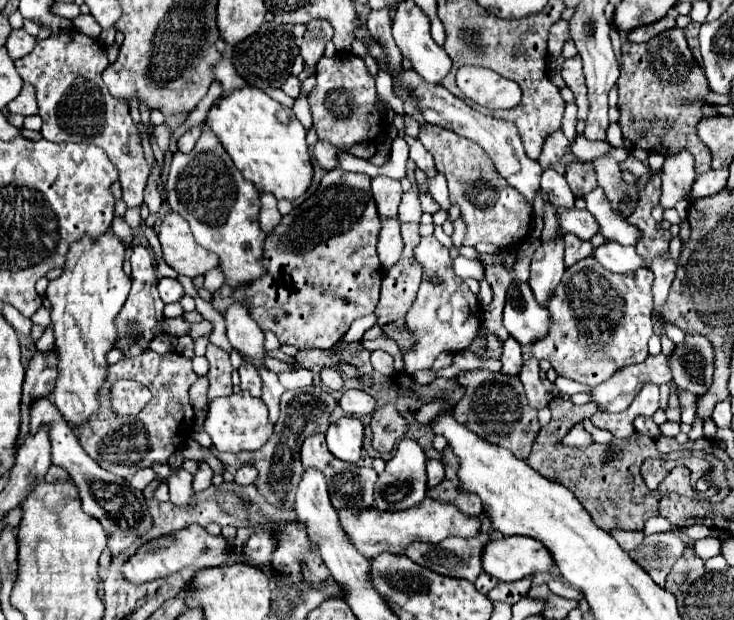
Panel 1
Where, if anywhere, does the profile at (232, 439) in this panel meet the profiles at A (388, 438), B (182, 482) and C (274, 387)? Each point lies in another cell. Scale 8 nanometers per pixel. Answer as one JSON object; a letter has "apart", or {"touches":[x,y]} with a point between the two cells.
{"A":"apart","B":"apart","C":{"touches":[267,409]}}

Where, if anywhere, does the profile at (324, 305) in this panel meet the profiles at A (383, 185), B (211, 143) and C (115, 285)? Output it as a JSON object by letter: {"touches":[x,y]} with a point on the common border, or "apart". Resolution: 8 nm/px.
{"A":{"touches":[375,201]},"B":{"touches":[257,277]},"C":"apart"}

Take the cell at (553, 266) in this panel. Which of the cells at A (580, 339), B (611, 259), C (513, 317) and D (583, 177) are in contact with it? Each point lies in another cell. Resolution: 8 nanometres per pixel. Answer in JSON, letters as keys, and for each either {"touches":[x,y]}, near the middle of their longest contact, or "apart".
{"A":{"touches":[555,287]},"B":"apart","C":{"touches":[535,295]},"D":"apart"}

